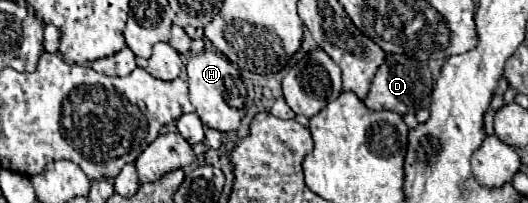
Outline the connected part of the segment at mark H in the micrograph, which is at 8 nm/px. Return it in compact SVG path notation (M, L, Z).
M205 50L189 58L187 76L189 76L191 104L195 106L201 122L221 132L237 130L241 122L241 112L245 114L245 100L249 96L247 84L241 78L241 68L235 66L235 62L231 62L227 56Z

